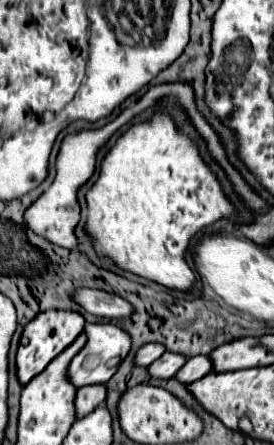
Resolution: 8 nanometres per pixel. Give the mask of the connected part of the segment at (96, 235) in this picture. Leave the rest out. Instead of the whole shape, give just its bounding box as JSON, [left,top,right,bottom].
[87,113,233,291]

